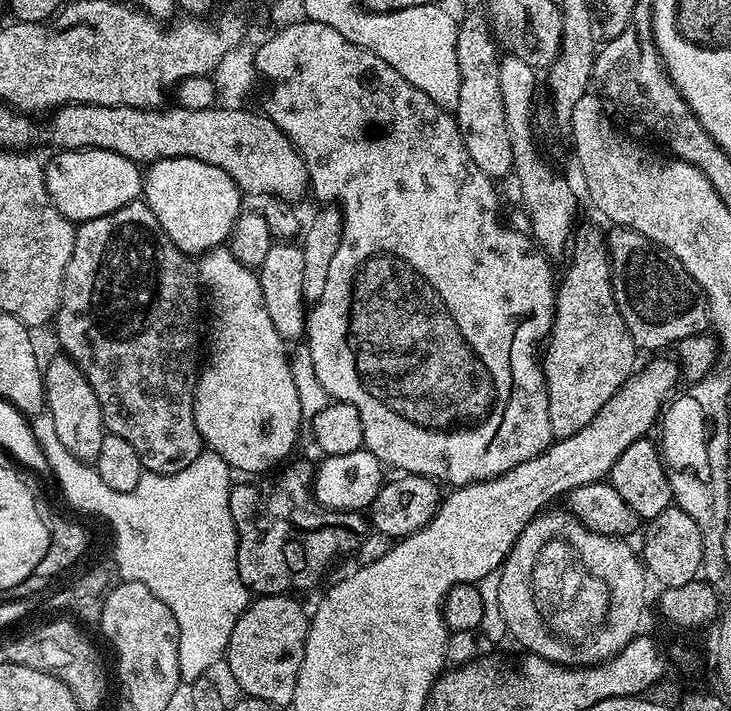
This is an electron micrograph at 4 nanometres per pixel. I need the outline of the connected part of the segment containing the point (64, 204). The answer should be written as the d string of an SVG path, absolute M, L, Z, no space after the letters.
M73 148L71 150L57 151L57 156L52 161L44 164L44 177L46 190L58 206L63 216L73 222L93 220L102 214L110 214L122 206L131 204L142 192L142 168L130 158L122 158L122 154L114 154L110 150L101 148Z

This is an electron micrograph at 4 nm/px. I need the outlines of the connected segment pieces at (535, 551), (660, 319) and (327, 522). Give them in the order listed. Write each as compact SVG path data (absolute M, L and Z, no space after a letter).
M567 510L552 511L535 516L514 542L498 572L498 606L506 618L509 637L531 655L565 666L601 664L616 656L641 631L646 569L627 539L591 532Z
M607 229L608 261L612 267L612 289L616 309L630 330L637 349L664 348L709 331L707 296L702 287L666 249L633 229Z
M300 460L297 464L289 463L284 473L277 478L272 484L272 489L268 492L268 497L256 496L256 488L252 484L233 483L232 493L230 494L230 514L234 518L234 526L236 527L236 537L238 538L238 574L242 578L242 582L248 587L249 593L256 596L283 596L285 594L301 594L307 588L312 588L324 576L324 571L332 564L332 559L339 552L355 553L359 549L360 543L370 534L370 520L364 512L339 512L333 508L322 506L312 495L312 477L314 475L313 465L307 464L306 461Z

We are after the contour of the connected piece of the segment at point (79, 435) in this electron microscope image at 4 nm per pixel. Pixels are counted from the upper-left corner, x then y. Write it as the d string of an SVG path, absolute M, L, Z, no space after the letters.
M57 354L52 361L45 363L44 374L44 403L50 418L54 418L54 427L62 446L70 450L85 462L95 462L98 449L102 447L102 438L106 434L102 410L98 406L98 398L94 398L94 390L90 382L86 382L86 374L70 357Z

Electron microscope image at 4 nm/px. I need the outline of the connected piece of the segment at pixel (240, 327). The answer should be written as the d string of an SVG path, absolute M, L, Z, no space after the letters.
M221 246L211 248L210 251L203 253L198 260L198 280L202 285L203 291L212 295L212 341L206 344L206 363L199 369L198 379L196 382L196 393L194 394L194 422L198 426L198 434L201 441L211 451L220 455L228 467L240 472L264 472L267 468L275 466L279 460L287 461L288 455L292 452L292 447L296 444L296 439L300 436L300 423L302 417L300 407L298 406L298 390L294 387L294 374L290 374L290 352L286 347L286 342L274 330L274 322L270 322L270 314L266 314L266 302L262 298L262 286L260 277L253 269L248 268L238 258L234 258L231 247Z

